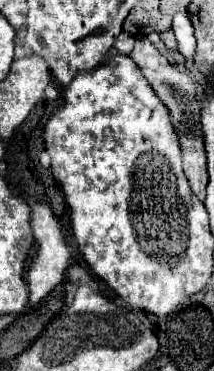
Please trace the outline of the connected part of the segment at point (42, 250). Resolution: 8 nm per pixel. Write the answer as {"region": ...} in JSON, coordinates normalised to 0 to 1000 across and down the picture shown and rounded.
{"region":[[[154,550],[145,555],[145,615],[173,652],[173,695],[164,712],[126,728],[126,760],[136,760],[136,819],[173,819],[201,798],[220,798],[266,765],[294,760],[304,728],[332,701],[332,674],[304,658],[285,593],[257,582],[257,571],[220,550]]]}

